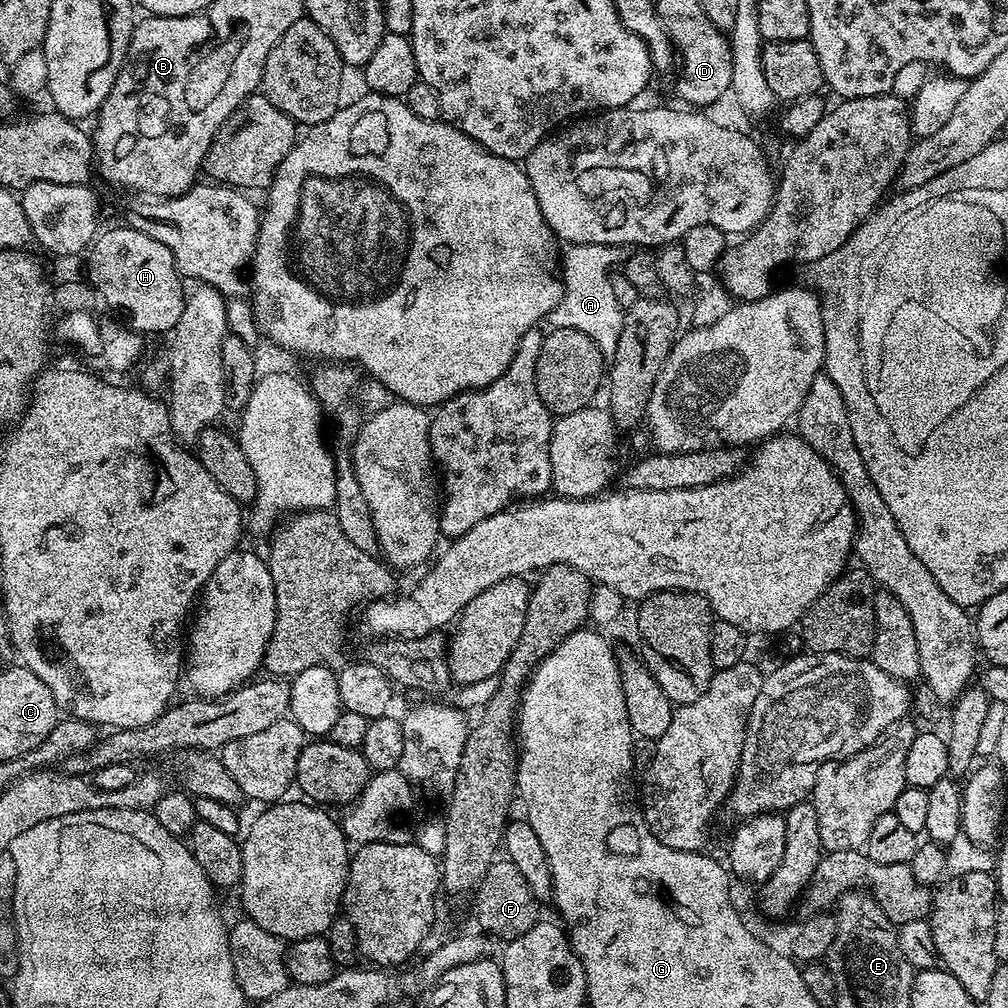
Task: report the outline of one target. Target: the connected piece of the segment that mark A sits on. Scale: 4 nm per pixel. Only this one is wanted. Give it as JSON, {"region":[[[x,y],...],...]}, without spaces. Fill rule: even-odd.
{"region":[[[569,244],[562,252],[562,291],[558,306],[547,316],[546,320],[552,328],[566,330],[582,330],[586,338],[590,338],[600,353],[610,358],[618,346],[618,334],[622,334],[622,322],[625,309],[618,306],[618,298],[614,298],[612,263],[616,260],[617,249],[610,244]]]}

